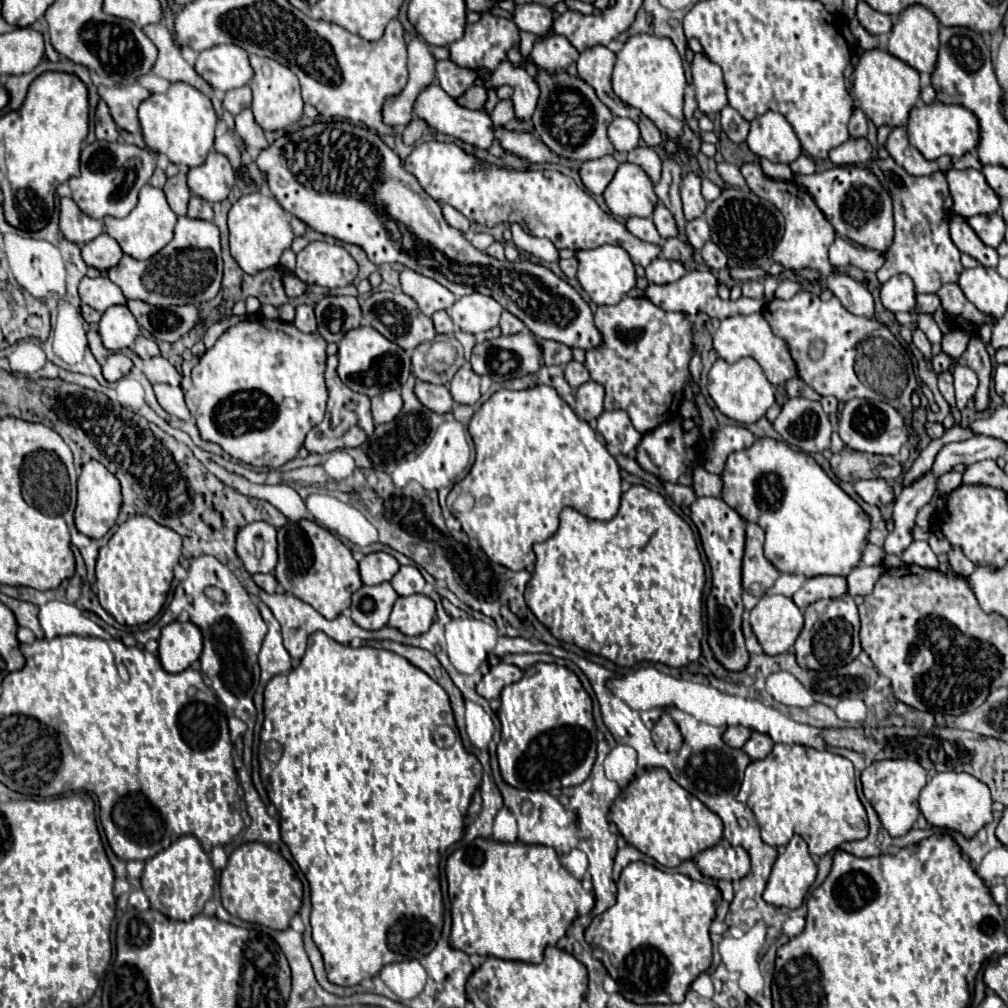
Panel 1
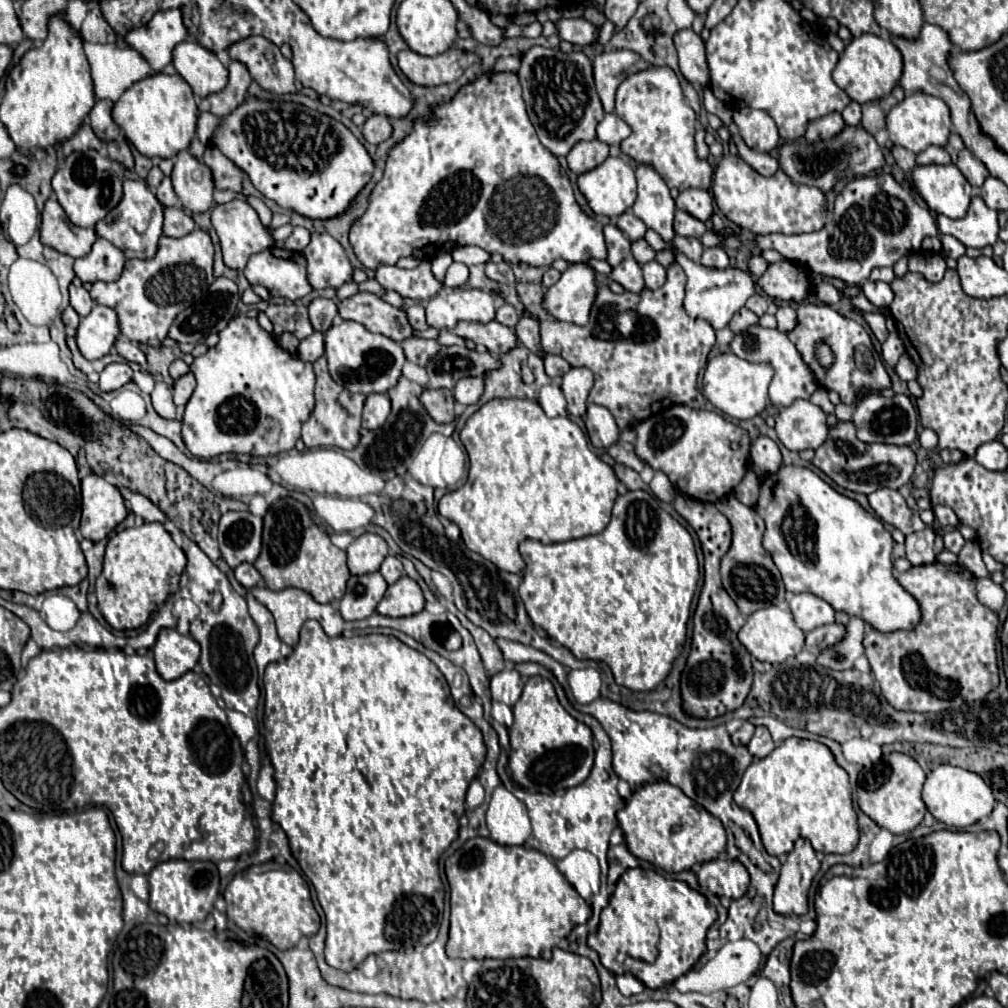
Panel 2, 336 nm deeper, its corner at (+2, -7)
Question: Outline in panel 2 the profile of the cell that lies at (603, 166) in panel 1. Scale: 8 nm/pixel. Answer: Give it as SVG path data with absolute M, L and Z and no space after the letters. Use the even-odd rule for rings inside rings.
M599 139L577 141L567 155L567 163L573 173L581 175L581 173L591 171L597 165L601 165L607 159L607 155L609 155L609 147L605 143L601 143Z

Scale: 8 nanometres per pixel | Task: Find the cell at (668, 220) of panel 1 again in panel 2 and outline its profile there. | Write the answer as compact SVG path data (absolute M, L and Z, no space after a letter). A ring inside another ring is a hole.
M627 209L623 215L619 215L619 219L617 219L617 227L619 227L631 241L641 239L641 237L645 235L645 231L647 231L645 223L643 223L641 219L637 219L637 217L633 215L631 209Z

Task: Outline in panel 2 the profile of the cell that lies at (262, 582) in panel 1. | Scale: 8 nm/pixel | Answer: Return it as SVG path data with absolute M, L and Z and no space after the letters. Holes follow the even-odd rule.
M241 563L239 567L235 567L235 579L243 585L243 587L255 587L259 581L261 581L261 575L259 575L259 571L253 567L253 565L249 565L249 563Z

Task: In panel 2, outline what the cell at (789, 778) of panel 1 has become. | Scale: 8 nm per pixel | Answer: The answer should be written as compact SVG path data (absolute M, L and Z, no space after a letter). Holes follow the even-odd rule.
M791 737L775 747L771 755L753 761L735 791L735 803L753 815L759 825L765 851L775 857L789 853L799 837L809 839L819 853L851 853L859 841L859 827L851 801L849 777L845 769L837 765L831 749L817 741Z

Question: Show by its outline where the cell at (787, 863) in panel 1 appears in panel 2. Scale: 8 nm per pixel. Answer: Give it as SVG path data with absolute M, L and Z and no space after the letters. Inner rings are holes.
M797 839L793 851L781 867L779 883L775 887L773 909L781 915L805 915L809 911L807 897L813 877L819 871L819 859L807 839Z

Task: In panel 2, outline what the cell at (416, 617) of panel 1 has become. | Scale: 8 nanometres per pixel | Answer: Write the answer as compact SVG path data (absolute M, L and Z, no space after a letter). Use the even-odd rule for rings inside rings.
M403 575L393 585L387 587L387 593L377 605L377 613L387 617L407 617L423 611L425 597L417 581Z

